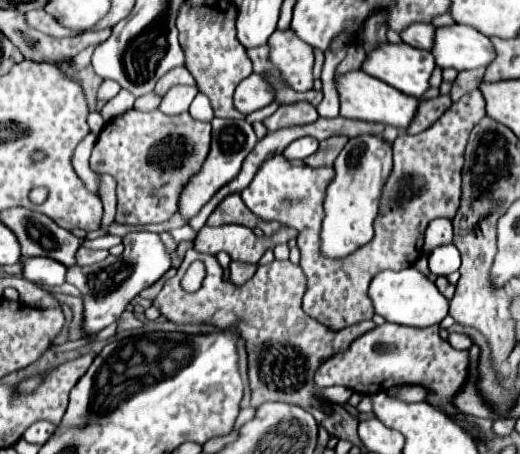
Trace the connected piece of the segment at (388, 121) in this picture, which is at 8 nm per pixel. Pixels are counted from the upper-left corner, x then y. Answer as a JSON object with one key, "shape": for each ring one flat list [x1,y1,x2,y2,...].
{"shape":[[361,69,349,71,345,75,335,75,335,87,337,87,341,109,343,109,341,115,349,117,349,119,377,121,377,123,385,123,385,125,395,125,399,129,407,129,407,125,413,121,417,107,419,107,419,101,415,97,409,97,409,95,393,89,391,85,363,73]]}

